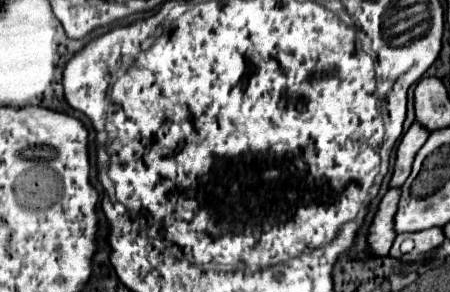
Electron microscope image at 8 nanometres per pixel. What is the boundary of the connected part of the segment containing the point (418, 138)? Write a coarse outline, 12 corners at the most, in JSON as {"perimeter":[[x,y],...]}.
{"perimeter":[[414,121],[398,145],[390,187],[400,187],[430,131]]}

